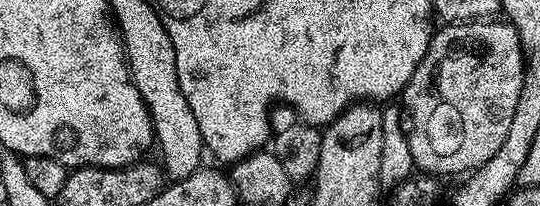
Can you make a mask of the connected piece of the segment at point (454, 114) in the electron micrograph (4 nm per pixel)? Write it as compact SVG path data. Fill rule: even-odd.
M505 19L472 20L445 30L447 38L454 40L454 49L438 64L438 73L434 76L434 97L430 104L415 110L414 125L409 125L408 128L415 169L423 168L426 171L423 173L434 178L469 174L488 162L488 158L492 158L496 150L500 150L504 134L508 134L516 102L520 98L524 71L522 43L518 31Z

